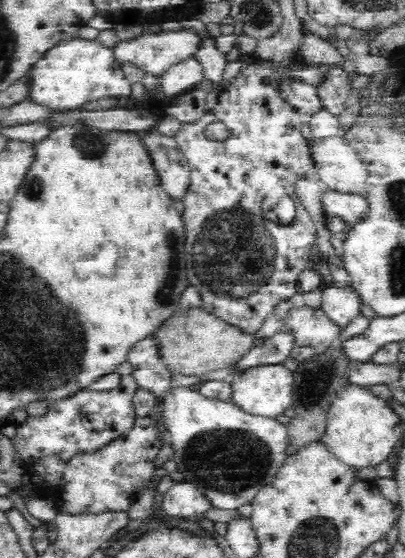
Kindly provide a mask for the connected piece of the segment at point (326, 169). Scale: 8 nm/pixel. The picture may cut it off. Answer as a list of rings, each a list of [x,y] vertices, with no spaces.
[[[343,133],[309,142],[320,182],[328,191],[365,196],[368,173]]]

